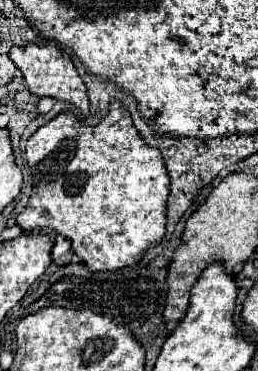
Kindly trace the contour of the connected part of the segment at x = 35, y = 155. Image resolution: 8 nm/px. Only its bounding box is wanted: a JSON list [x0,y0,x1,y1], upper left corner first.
[16,100,170,272]

